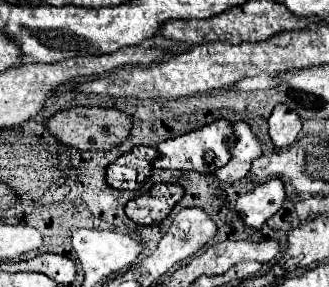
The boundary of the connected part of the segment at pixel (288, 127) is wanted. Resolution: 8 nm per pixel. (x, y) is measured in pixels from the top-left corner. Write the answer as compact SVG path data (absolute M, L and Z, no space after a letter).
M277 105L269 117L269 137L275 147L291 145L301 131L301 119L285 105Z

